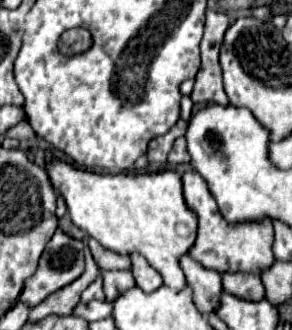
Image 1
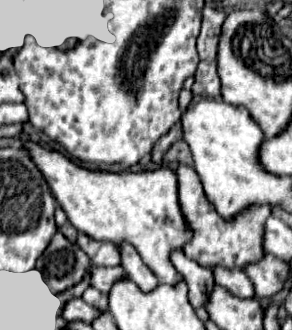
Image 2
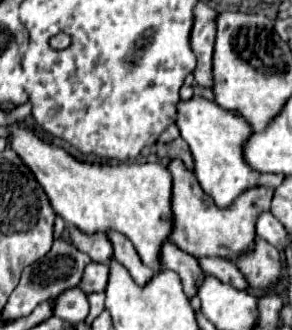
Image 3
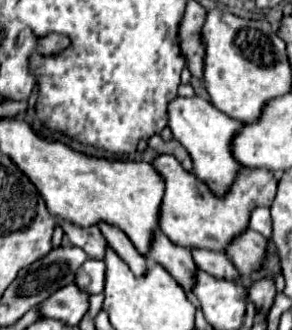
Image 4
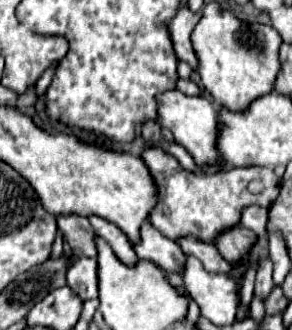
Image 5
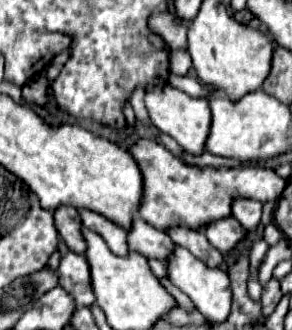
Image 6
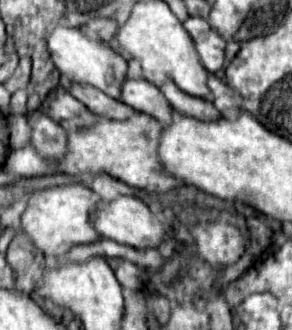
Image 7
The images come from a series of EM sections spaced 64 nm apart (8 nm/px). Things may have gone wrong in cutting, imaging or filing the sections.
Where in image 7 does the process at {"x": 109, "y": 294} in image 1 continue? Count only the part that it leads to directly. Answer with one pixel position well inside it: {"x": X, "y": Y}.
{"x": 208, "y": 43}

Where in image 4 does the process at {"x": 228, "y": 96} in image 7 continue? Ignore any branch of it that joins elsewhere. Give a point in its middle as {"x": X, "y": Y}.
{"x": 93, "y": 242}

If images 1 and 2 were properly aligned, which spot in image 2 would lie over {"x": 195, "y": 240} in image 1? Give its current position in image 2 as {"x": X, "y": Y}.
{"x": 196, "y": 242}

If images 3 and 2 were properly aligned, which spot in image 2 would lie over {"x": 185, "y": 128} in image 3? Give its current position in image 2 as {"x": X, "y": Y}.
{"x": 184, "y": 128}

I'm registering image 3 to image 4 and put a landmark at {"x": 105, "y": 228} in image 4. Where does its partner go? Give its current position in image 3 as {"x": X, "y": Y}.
{"x": 105, "y": 229}

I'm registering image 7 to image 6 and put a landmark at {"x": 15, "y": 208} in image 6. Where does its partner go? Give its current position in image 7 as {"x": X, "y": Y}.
{"x": 271, "y": 105}

